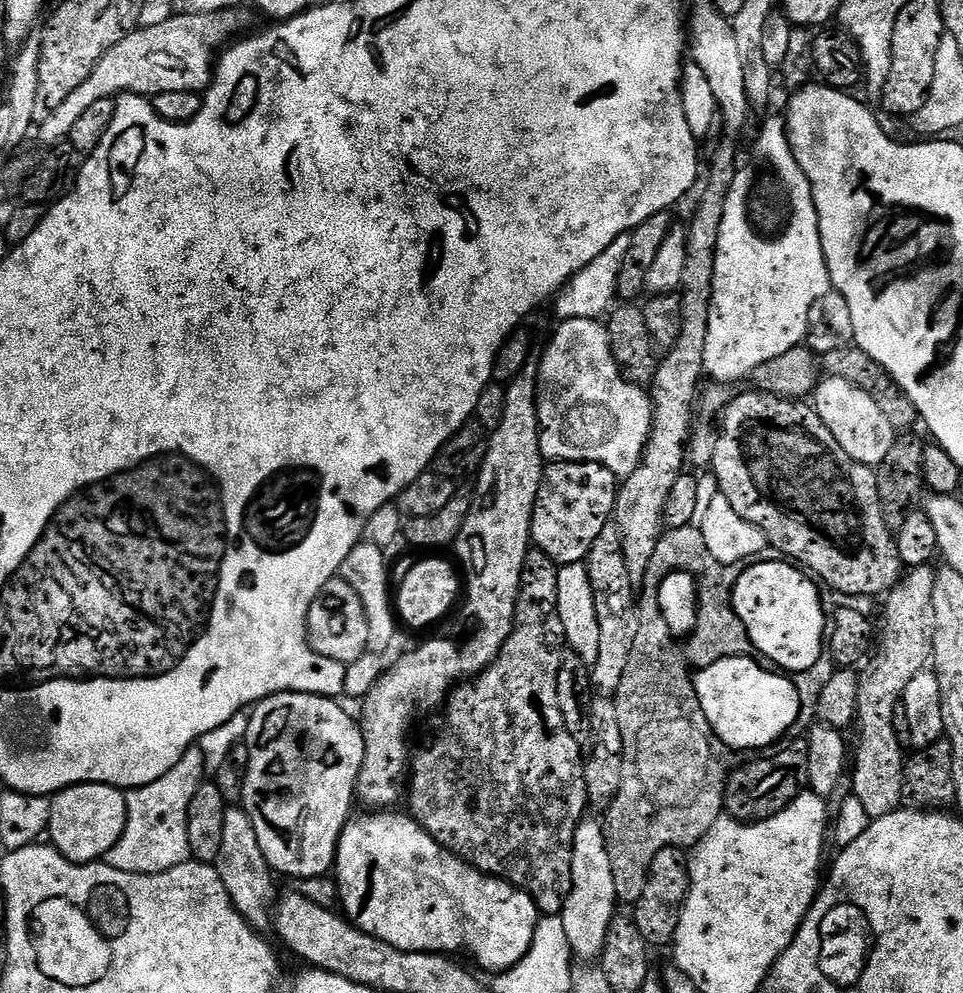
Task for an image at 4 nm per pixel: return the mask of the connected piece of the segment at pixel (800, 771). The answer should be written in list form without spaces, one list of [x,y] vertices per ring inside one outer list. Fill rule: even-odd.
[[[800,742],[793,748],[784,748],[769,760],[752,760],[745,768],[740,768],[728,777],[724,788],[724,807],[727,815],[741,822],[769,820],[778,814],[794,798],[808,788],[808,746]]]

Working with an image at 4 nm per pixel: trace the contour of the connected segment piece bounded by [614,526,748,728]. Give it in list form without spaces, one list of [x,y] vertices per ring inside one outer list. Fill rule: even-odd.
[[[699,527],[668,528],[665,531],[658,546],[654,546],[650,564],[646,566],[644,582],[638,592],[638,607],[635,609],[638,627],[634,648],[644,655],[644,660],[637,664],[635,661],[615,685],[614,699],[620,708],[676,708],[676,716],[668,716],[668,724],[680,724],[686,728],[691,724],[700,726],[705,723],[688,664],[699,670],[727,656],[745,656],[747,628],[732,607],[732,592],[744,569],[744,564],[718,563],[710,550],[706,550],[706,538],[702,538]],[[672,572],[689,572],[698,581],[696,625],[687,637],[684,656],[680,656],[680,648],[675,644],[677,641],[668,631],[659,608],[660,583]]]

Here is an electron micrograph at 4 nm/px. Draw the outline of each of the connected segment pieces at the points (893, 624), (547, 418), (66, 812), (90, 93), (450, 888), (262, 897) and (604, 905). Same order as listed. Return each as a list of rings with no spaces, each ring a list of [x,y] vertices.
[[[926,564],[907,569],[901,575],[900,583],[887,593],[883,601],[884,617],[880,624],[878,620],[878,643],[874,648],[876,665],[872,668],[872,680],[865,679],[862,684],[858,709],[860,737],[856,740],[856,748],[854,744],[854,763],[850,768],[853,790],[862,806],[866,806],[866,814],[870,818],[885,816],[901,807],[906,755],[900,749],[902,740],[894,728],[892,710],[903,697],[910,678],[914,678],[916,672],[925,671],[932,660],[932,647],[936,637],[936,573],[935,567]]]
[[[565,320],[555,325],[556,333],[552,336],[552,341],[548,344],[548,349],[544,352],[544,357],[538,360],[538,371],[536,373],[536,391],[542,394],[539,397],[536,409],[540,419],[540,449],[548,462],[587,462],[589,464],[601,464],[617,476],[623,478],[634,471],[636,465],[640,463],[640,458],[644,454],[644,448],[648,444],[648,437],[652,434],[652,398],[651,395],[641,385],[632,383],[620,371],[612,347],[608,341],[608,329],[600,320]]]
[[[73,784],[51,797],[47,839],[66,859],[75,864],[103,861],[122,838],[128,817],[128,797],[109,784]]]
[[[224,8],[210,14],[174,14],[159,26],[137,27],[135,32],[122,38],[122,42],[115,44],[96,63],[90,78],[86,78],[86,82],[82,82],[82,86],[78,86],[78,90],[74,90],[74,94],[70,94],[70,98],[58,106],[58,110],[43,117],[41,138],[48,144],[55,140],[67,141],[78,118],[82,118],[90,106],[112,100],[119,92],[141,98],[171,92],[203,93],[211,81],[218,53],[229,42],[249,31],[248,23],[253,13],[243,12],[242,8]]]
[[[372,810],[367,813],[369,816],[353,815],[345,824],[342,834],[338,838],[334,879],[338,893],[338,904],[346,919],[358,930],[362,930],[366,934],[378,938],[403,952],[434,952],[437,954],[465,952],[466,955],[473,956],[482,967],[489,968],[489,973],[492,974],[504,972],[515,966],[530,950],[530,942],[534,942],[534,934],[538,923],[536,903],[521,888],[514,888],[505,880],[499,880],[496,876],[487,876],[484,872],[479,872],[477,868],[467,864],[465,860],[461,860],[459,856],[448,852],[417,820],[413,820],[411,815],[404,813],[403,816],[402,813],[396,811],[400,810]]]
[[[229,807],[222,833],[222,846],[218,850],[215,865],[222,878],[222,886],[234,902],[234,906],[245,916],[248,923],[257,930],[264,930],[270,924],[270,909],[277,899],[274,873],[269,868],[262,854],[262,846],[258,846],[258,834],[254,834],[254,822],[250,822],[248,813],[243,807]]]
[[[585,818],[581,820],[574,834],[572,889],[562,913],[566,938],[572,947],[573,957],[584,962],[599,961],[604,952],[608,927],[617,912],[618,901],[614,890],[613,871],[610,870],[610,855],[607,854],[604,825],[599,819]]]

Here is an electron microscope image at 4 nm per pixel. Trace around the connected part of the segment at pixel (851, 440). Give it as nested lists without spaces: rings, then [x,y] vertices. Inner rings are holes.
[[[828,376],[821,379],[814,391],[814,407],[817,414],[822,418],[826,430],[838,438],[838,446],[854,458],[854,462],[862,462],[869,466],[880,466],[890,448],[898,439],[897,429],[893,428],[890,418],[882,414],[878,402],[866,390],[846,382],[842,378]]]

